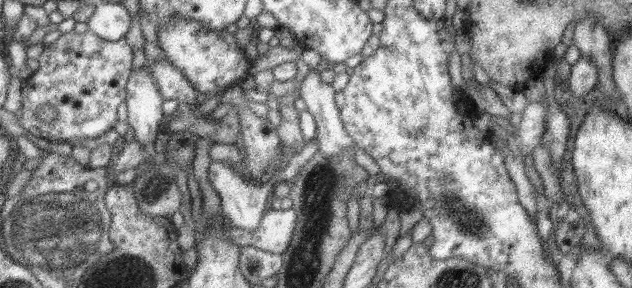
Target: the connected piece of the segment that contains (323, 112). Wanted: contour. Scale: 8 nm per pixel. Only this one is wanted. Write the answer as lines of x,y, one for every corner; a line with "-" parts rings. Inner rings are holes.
314,68
309,69
299,86
299,97
305,102
305,111
309,112
316,122
316,144
326,157
337,155
345,147
352,144
352,140
344,131
343,123
339,117
339,109
337,109
337,104
334,102
335,93
333,87
321,78

